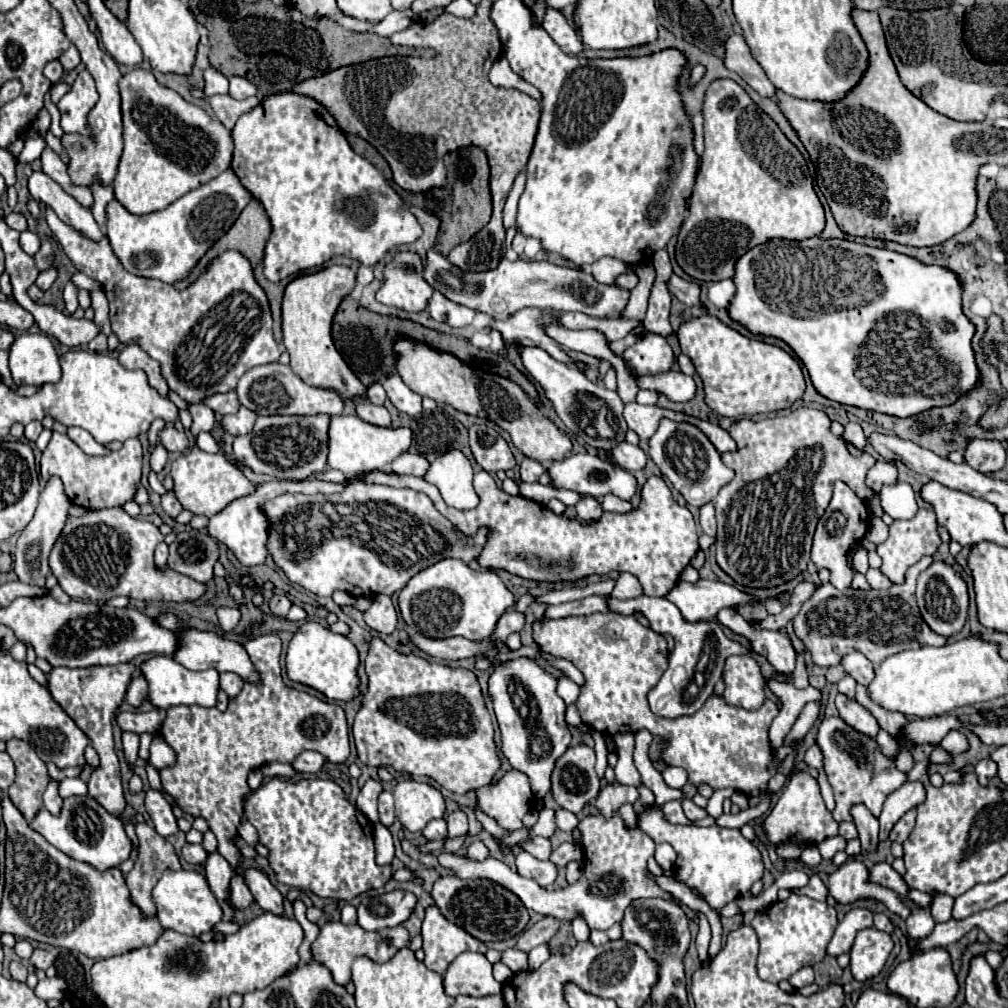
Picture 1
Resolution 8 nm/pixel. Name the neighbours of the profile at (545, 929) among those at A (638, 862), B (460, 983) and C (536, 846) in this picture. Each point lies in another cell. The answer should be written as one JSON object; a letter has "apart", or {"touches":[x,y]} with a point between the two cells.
{"A":{"touches":[554,917]},"B":"apart","C":"apart"}

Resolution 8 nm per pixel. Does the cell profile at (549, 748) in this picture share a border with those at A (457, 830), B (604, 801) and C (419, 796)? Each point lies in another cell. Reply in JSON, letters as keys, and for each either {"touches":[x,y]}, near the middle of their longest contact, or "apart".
{"A":"apart","B":"apart","C":"apart"}

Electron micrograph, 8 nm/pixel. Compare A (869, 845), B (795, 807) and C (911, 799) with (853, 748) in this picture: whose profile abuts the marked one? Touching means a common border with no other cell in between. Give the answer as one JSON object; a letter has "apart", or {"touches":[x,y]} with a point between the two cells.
{"A":{"touches":[862,806]},"B":{"touches":[833,818]},"C":{"touches":[888,795]}}

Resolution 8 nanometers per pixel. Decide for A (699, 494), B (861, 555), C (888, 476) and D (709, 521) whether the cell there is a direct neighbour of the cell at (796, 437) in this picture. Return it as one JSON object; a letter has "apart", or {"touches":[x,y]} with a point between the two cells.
{"A":{"touches":[731,478]},"B":"apart","C":{"touches":[866,478]},"D":{"touches":[715,518]}}

